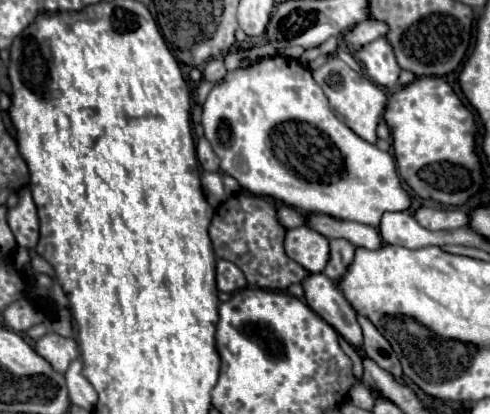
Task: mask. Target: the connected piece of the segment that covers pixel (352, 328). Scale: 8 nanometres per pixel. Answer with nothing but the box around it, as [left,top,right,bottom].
[303,274,363,348]

